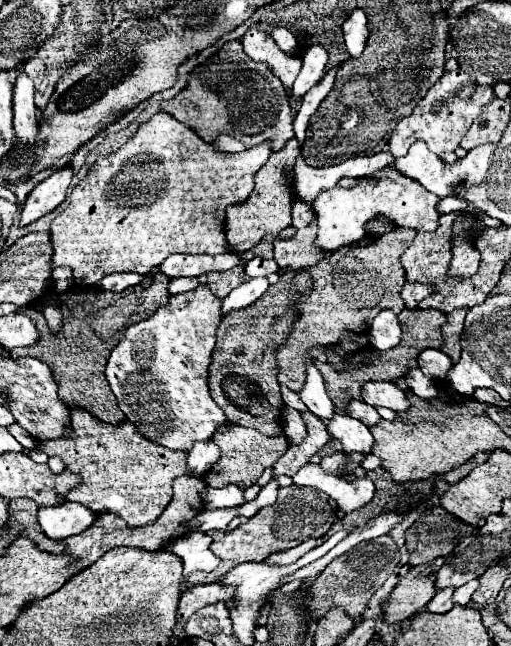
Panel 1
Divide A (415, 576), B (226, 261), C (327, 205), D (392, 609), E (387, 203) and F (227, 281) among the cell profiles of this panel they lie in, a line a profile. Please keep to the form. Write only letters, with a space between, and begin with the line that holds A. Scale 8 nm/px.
A D
B
C E
F

